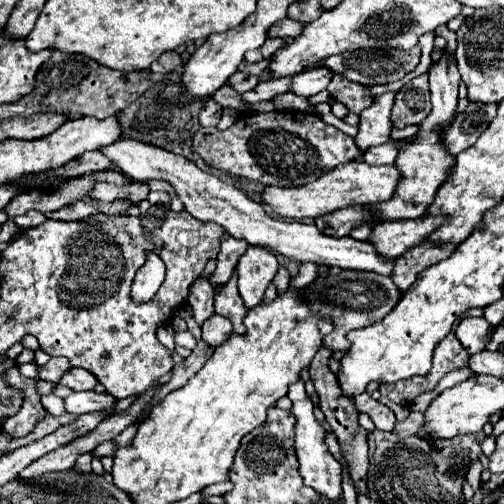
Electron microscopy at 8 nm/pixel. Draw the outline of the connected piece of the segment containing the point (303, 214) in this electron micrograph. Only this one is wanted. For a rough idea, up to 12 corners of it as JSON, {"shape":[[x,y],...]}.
{"shape":[[364,161],[296,189],[266,187],[280,217],[316,219],[392,199],[396,165]]}

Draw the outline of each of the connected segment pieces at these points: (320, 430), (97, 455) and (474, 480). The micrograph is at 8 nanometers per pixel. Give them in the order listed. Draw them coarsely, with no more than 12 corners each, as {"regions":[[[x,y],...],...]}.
{"regions":[[[298,381],[288,391],[296,415],[296,455],[304,485],[342,495],[342,467]],[[114,441],[100,443],[94,451],[94,459],[112,457],[118,449]],[[480,461],[470,463],[466,480],[474,491],[482,482]]]}

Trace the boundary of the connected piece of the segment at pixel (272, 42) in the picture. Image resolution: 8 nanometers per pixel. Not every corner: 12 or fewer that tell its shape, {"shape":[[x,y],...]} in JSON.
{"shape":[[268,39],[260,53],[264,59],[270,59],[280,47],[284,39]]}

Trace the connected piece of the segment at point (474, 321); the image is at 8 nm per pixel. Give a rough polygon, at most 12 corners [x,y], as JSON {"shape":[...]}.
{"shape":[[467,317],[455,334],[471,357],[490,341],[484,317]]}

